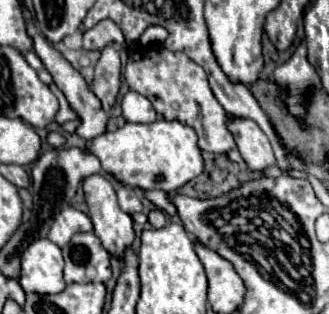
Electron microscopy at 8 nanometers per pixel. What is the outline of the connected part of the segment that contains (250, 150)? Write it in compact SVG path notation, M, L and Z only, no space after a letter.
M236 115L228 117L228 131L234 135L238 151L250 169L262 171L264 167L276 163L272 143L252 119L236 119Z

